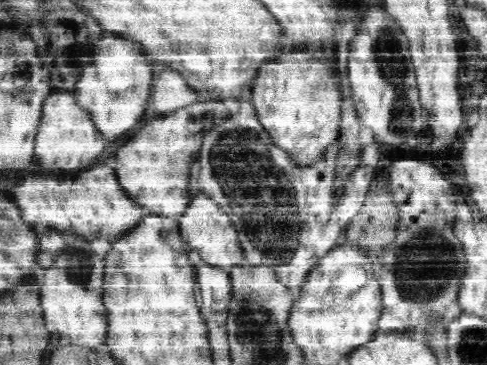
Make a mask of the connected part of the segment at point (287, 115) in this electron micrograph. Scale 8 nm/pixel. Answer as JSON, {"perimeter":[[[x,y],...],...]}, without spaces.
{"perimeter":[[[297,51],[291,53],[291,57],[281,55],[277,61],[263,65],[254,81],[250,101],[255,108],[257,120],[269,134],[272,144],[283,150],[297,166],[309,167],[323,161],[330,147],[336,144],[339,131],[339,93],[333,79],[329,77],[329,71],[309,55]]]}

